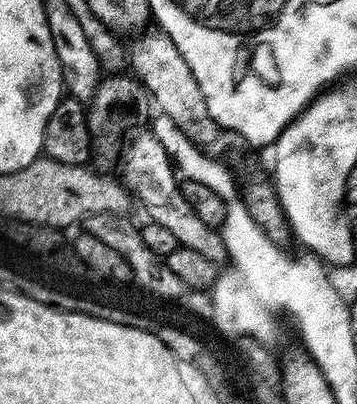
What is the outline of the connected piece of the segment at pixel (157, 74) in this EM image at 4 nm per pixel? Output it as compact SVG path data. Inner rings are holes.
M140 31L135 41L129 44L129 68L136 80L146 89L146 95L155 104L160 113L173 122L189 137L198 148L202 148L209 156L222 158L224 161L243 160L249 151L249 145L243 137L235 132L221 130L207 114L207 103L201 94L201 86L197 78L193 78L193 70L189 70L189 62L177 50L177 46L163 31Z

